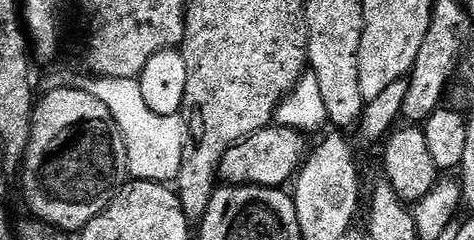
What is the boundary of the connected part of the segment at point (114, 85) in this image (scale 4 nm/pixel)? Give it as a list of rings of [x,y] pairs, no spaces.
[[[96,78],[91,81],[90,91],[114,118],[122,138],[126,142],[128,175],[132,180],[153,180],[156,184],[167,185],[175,181],[178,170],[182,170],[182,150],[184,149],[183,115],[154,114],[146,97],[142,95],[139,79],[118,80]]]

